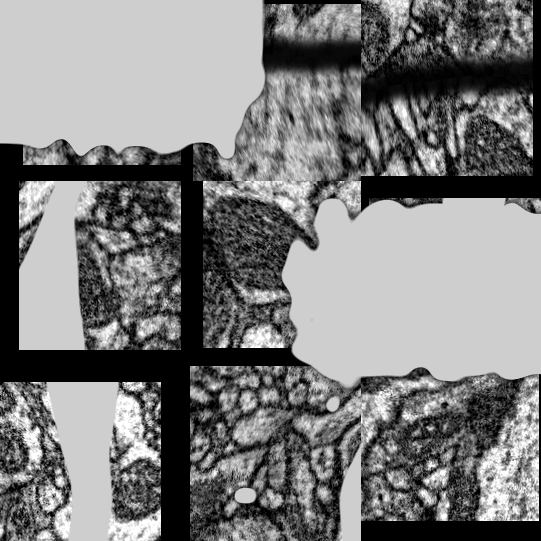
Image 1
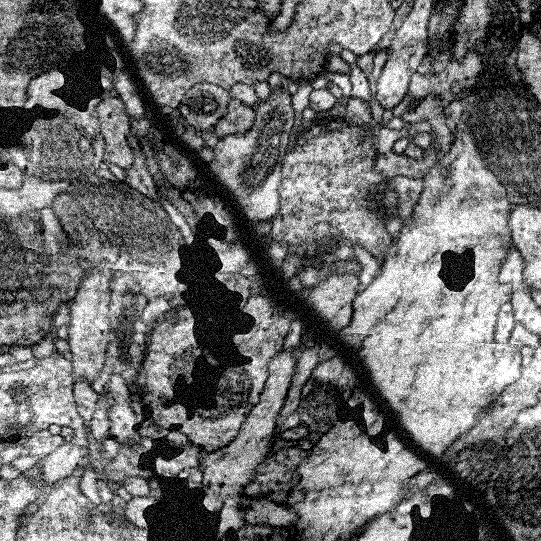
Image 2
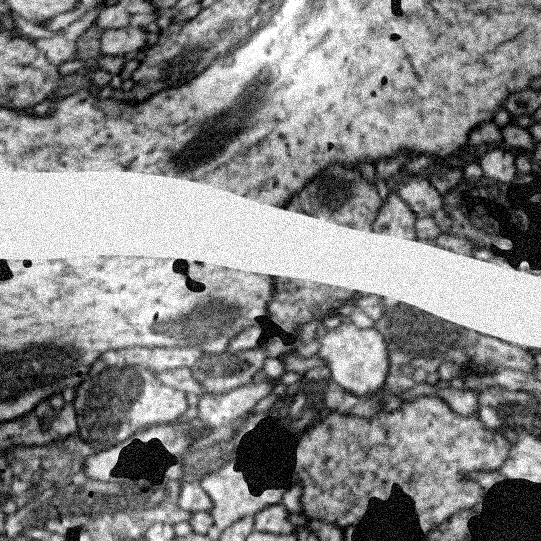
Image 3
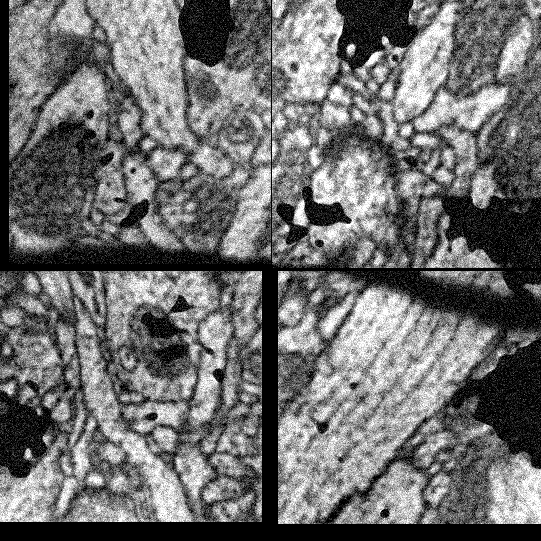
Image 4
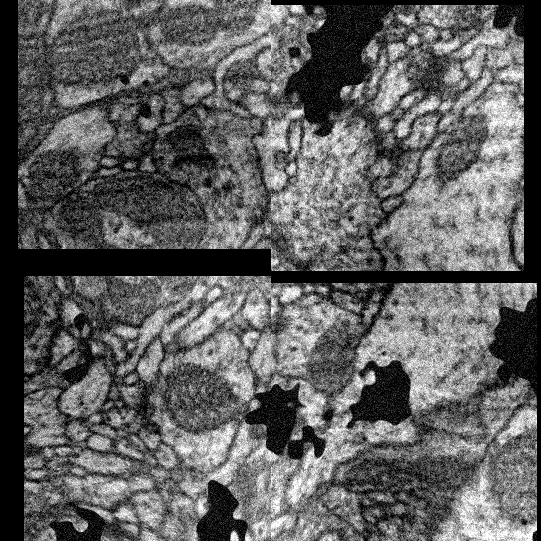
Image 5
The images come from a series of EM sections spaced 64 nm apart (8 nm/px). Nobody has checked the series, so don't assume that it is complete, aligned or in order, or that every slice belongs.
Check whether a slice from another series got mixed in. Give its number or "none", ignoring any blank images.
3

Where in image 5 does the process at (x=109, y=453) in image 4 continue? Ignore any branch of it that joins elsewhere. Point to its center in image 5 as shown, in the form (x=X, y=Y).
(x=150, y=505)

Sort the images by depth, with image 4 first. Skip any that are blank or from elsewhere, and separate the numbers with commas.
4, 2, 5, 1

